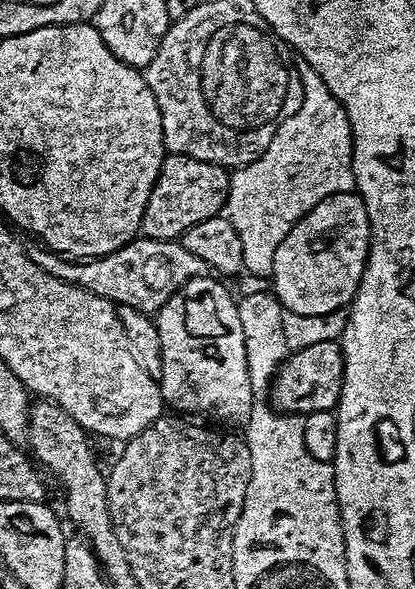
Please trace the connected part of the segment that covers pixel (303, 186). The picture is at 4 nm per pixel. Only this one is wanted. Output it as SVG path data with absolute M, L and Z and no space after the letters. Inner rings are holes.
M304 60L297 62L299 80L303 84L303 104L295 116L291 116L277 129L271 144L267 144L267 152L259 156L251 164L234 169L230 175L228 200L225 214L229 222L235 225L239 232L239 240L243 244L244 273L254 274L257 278L268 279L273 273L275 264L275 248L283 244L287 232L293 225L315 208L325 198L333 194L354 193L357 178L353 175L353 133L347 120L347 112L335 100L335 96L323 84L319 72Z

